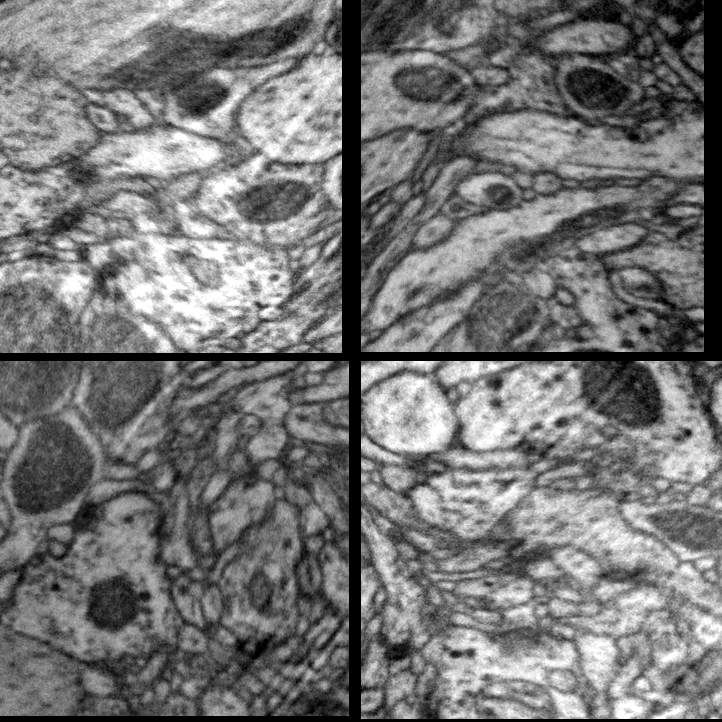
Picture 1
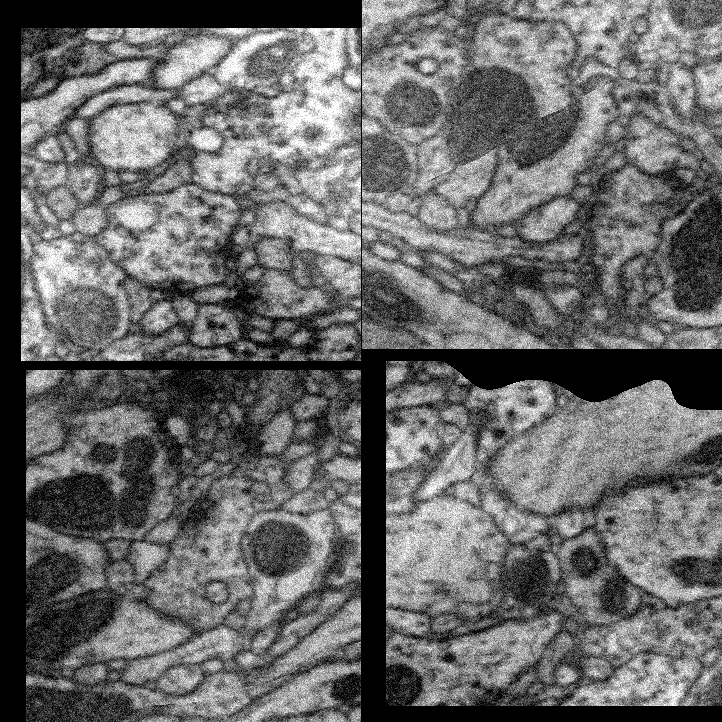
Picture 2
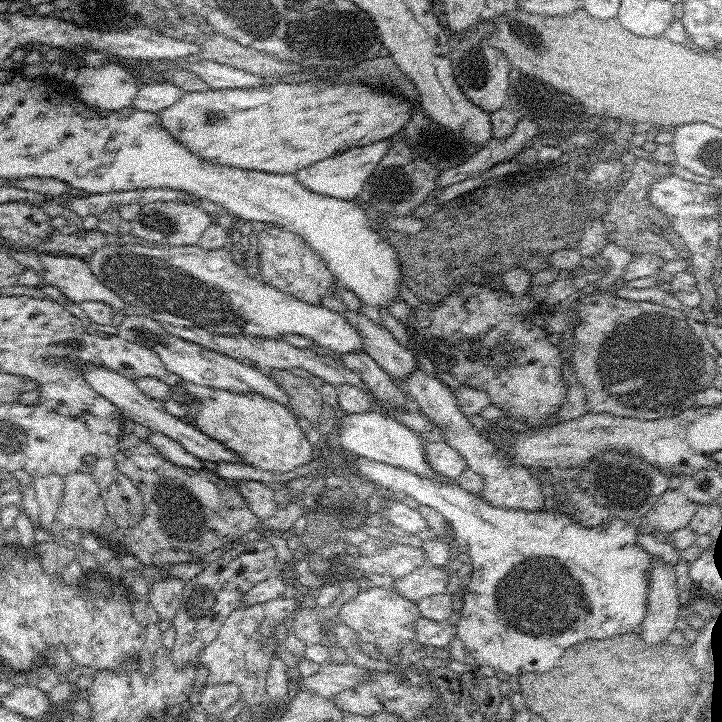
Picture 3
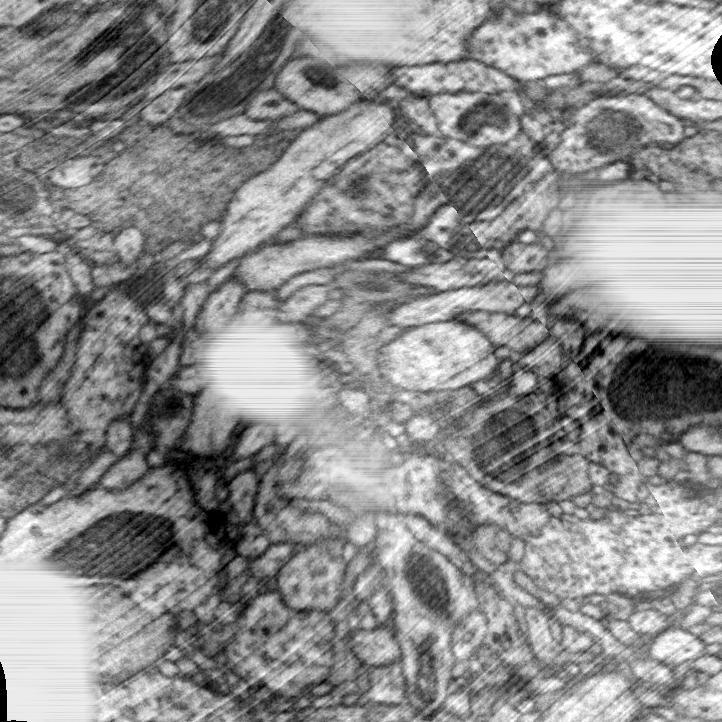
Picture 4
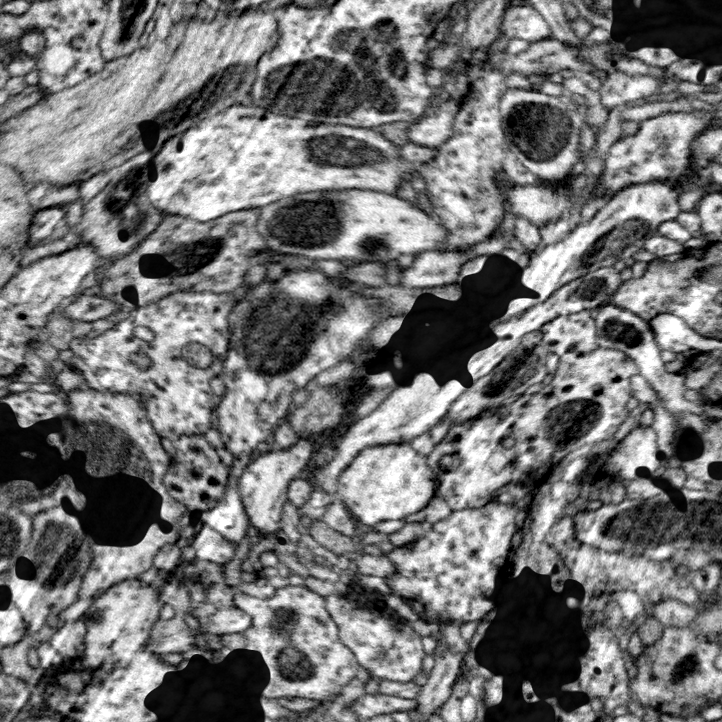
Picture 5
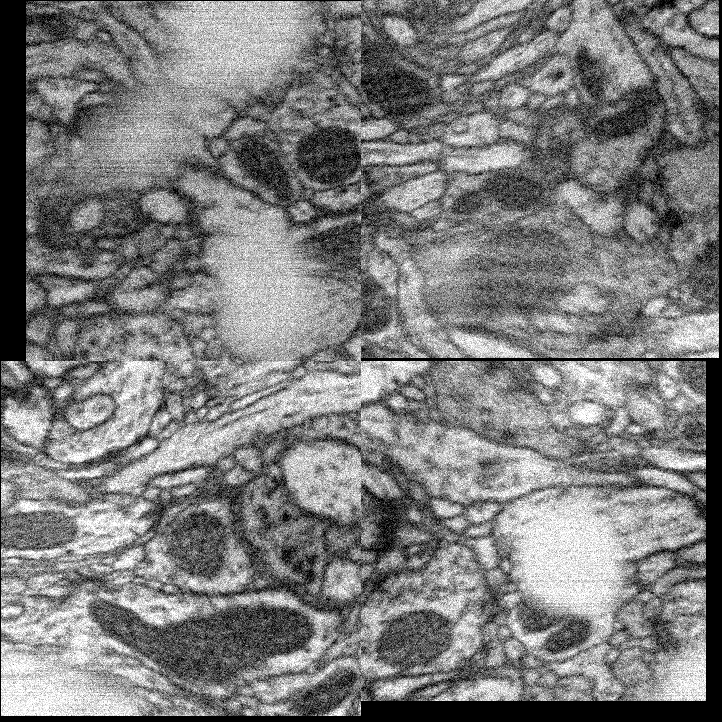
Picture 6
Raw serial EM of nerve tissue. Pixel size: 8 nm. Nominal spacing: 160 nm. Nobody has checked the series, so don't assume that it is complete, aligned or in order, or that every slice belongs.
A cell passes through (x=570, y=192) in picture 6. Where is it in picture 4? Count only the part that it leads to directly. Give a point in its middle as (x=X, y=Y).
(x=160, y=110)

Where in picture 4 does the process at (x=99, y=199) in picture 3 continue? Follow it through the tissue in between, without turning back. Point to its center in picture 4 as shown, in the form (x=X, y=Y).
(x=470, y=75)

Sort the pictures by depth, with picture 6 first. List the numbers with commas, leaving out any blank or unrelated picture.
6, 4, 3, 1, 5, 2

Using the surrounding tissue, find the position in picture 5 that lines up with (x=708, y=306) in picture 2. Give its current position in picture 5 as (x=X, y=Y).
(x=310, y=683)

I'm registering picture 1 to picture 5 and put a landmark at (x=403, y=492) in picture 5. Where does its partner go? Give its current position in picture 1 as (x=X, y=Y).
(x=422, y=422)

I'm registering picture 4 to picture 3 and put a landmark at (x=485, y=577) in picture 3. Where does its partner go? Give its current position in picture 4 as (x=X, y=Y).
(x=195, y=512)

